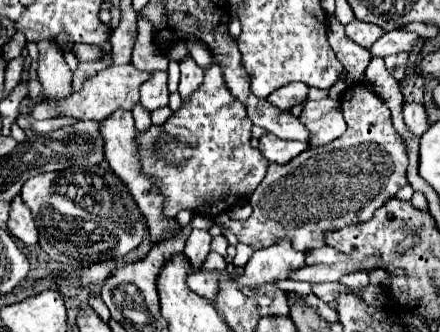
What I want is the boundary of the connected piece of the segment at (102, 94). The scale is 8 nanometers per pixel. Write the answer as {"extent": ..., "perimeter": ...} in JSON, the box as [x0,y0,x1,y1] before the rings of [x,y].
{"extent":[31,65,150,121],"perimeter":[[[110,65],[108,69],[88,77],[82,85],[80,91],[74,91],[66,100],[58,107],[52,107],[47,103],[37,103],[31,112],[31,116],[35,120],[46,120],[57,117],[60,113],[68,117],[76,117],[76,119],[92,119],[92,121],[104,121],[110,113],[114,113],[114,109],[122,107],[122,109],[132,109],[138,103],[138,85],[142,85],[142,81],[148,77],[150,73],[146,71],[138,71],[134,65]]]}

